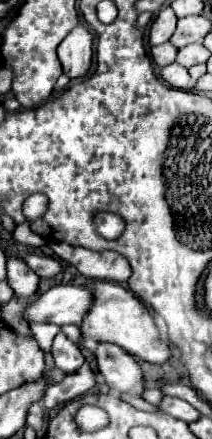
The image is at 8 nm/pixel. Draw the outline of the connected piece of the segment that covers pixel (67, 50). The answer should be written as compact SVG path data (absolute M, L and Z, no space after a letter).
M77 25L61 43L59 43L59 61L63 65L63 73L69 79L81 79L89 67L93 57L93 35L87 27Z

